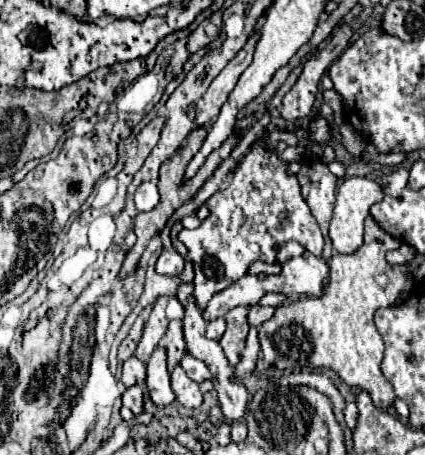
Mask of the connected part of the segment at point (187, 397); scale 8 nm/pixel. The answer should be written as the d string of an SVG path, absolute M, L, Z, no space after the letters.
M180 364L172 370L172 390L176 394L176 400L186 408L196 408L202 402L202 392L198 384L186 376Z

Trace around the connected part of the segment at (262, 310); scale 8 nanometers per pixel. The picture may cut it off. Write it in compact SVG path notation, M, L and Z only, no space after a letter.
M252 306L250 314L248 314L248 324L260 328L266 320L270 320L274 316L274 310L276 308L272 308L272 306Z

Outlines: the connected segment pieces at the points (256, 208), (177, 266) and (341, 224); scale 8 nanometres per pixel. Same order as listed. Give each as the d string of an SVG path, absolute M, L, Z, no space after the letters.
M276 130L276 132L268 134L256 148L252 148L244 154L244 158L240 160L240 164L234 170L234 176L232 176L230 184L224 190L216 192L206 202L206 206L210 208L210 216L202 222L202 226L196 228L196 230L186 230L184 228L178 234L180 242L184 242L186 248L188 248L186 258L194 262L194 294L192 296L194 296L196 306L200 310L206 308L208 300L216 292L222 292L232 282L236 282L240 276L244 276L252 262L262 260L262 262L272 264L276 260L276 246L284 244L286 240L296 240L308 252L312 252L314 256L322 256L324 238L320 234L320 228L318 228L308 204L300 196L300 186L298 186L296 176L288 176L286 174L286 164L280 160L280 152L286 146L294 146L294 144L298 144L298 138L290 132Z
M162 250L158 262L156 262L156 272L162 276L172 276L178 278L184 270L184 258L176 250Z
M346 178L336 194L336 206L334 206L334 216L330 222L330 240L340 254L352 254L362 246L362 234L364 234L364 220L370 214L370 206L380 202L384 198L384 192L378 182L368 180L368 178Z

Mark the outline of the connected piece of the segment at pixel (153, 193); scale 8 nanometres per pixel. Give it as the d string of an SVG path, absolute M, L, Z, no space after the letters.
M142 182L140 188L134 194L136 210L138 212L150 212L158 204L158 188L152 182Z

